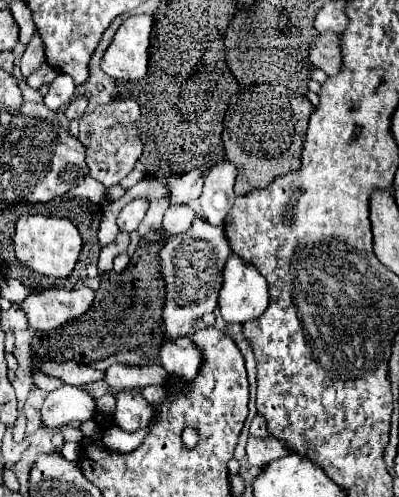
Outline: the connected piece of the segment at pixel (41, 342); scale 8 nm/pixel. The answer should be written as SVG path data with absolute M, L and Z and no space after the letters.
M149 231L137 245L127 269L119 275L109 271L107 277L101 277L101 287L95 295L95 303L91 311L83 317L77 319L77 323L63 325L61 329L55 329L53 333L35 333L31 351L35 359L57 359L57 361L77 361L77 363L91 363L105 359L109 355L115 355L119 351L131 351L137 353L145 359L145 365L161 365L159 359L159 345L161 345L161 335L163 335L163 305L165 305L165 281L161 275L161 263L159 263L159 251L165 245L165 233L159 231Z

